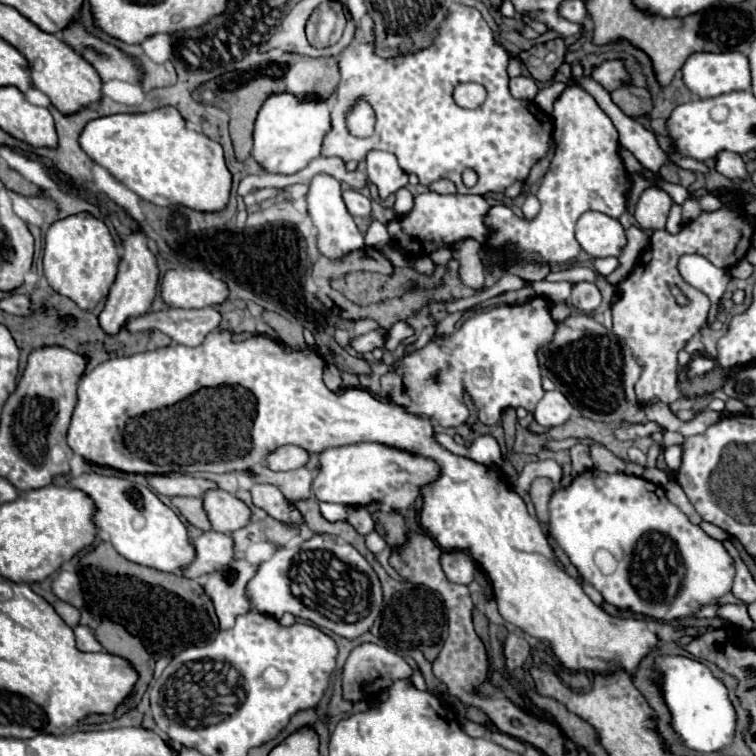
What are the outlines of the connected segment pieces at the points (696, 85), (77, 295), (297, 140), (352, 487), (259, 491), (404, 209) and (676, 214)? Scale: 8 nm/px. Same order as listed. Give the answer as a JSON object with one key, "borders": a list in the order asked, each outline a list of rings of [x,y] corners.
{"borders":[[[[699,52],[687,58],[681,72],[685,86],[699,98],[751,88],[749,60],[741,52]]],[[[89,212],[71,214],[53,222],[45,232],[43,272],[49,284],[59,284],[57,292],[71,298],[81,310],[93,310],[109,294],[117,276],[119,252],[107,224]]],[[[271,94],[263,104],[253,132],[253,158],[267,174],[297,174],[321,152],[321,142],[329,130],[329,100],[319,102],[317,96],[307,96],[299,100],[293,94]]],[[[351,444],[323,450],[319,470],[311,482],[317,502],[335,502],[343,506],[367,506],[381,502],[383,510],[407,510],[419,496],[419,488],[437,478],[439,468],[433,460],[407,454],[383,444]]],[[[255,484],[251,490],[253,504],[263,508],[269,516],[283,522],[303,522],[303,516],[281,496],[281,492],[271,484]]],[[[401,188],[395,194],[395,204],[393,204],[393,212],[397,214],[397,218],[403,218],[405,214],[409,214],[413,208],[413,194],[407,188]]],[[[673,204],[669,220],[667,220],[667,230],[671,234],[675,234],[675,232],[681,230],[681,226],[683,226],[683,222],[681,222],[681,204]]]]}

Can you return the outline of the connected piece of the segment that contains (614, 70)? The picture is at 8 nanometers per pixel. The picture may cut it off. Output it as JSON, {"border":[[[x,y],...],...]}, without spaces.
{"border":[[[611,60],[611,62],[603,62],[599,68],[595,68],[591,78],[597,80],[605,90],[611,92],[611,90],[625,84],[627,72],[625,72],[625,68],[623,68],[623,64],[619,60]]]}

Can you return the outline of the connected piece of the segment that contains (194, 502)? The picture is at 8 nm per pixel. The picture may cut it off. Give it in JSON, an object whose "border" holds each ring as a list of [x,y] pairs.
{"border":[[[173,496],[171,498],[173,508],[181,512],[181,516],[199,530],[211,530],[211,524],[207,520],[207,514],[203,510],[203,500],[199,498],[185,498],[185,496]]]}

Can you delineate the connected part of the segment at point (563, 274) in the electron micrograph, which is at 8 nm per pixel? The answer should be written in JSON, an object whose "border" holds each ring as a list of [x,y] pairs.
{"border":[[[573,266],[573,268],[567,268],[567,270],[550,272],[546,277],[549,282],[571,281],[572,285],[582,281],[594,283],[596,279],[596,273],[591,268],[583,268],[583,266]]]}

